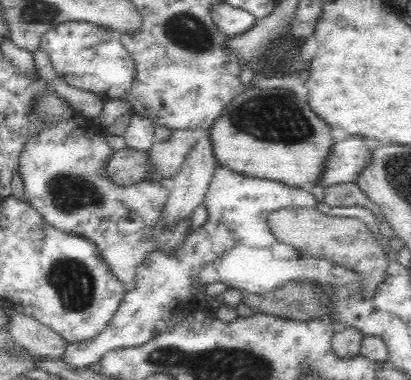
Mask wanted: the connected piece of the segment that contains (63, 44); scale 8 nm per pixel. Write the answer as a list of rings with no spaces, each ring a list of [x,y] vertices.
[[[70,20],[51,27],[41,40],[40,50],[49,57],[54,71],[71,86],[91,91],[104,100],[125,100],[134,83],[136,62],[122,45],[120,35],[116,28]]]

